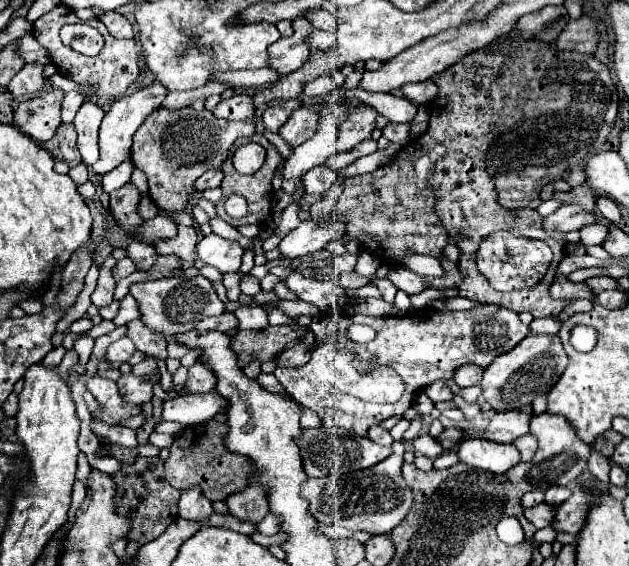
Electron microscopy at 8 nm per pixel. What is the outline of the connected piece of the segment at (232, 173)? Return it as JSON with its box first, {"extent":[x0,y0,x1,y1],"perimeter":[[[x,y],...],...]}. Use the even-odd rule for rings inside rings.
{"extent":[215,133,283,227],"perimeter":[[[255,133],[255,135],[251,135],[251,137],[241,137],[241,139],[237,139],[237,143],[233,143],[233,147],[229,149],[227,159],[223,161],[223,173],[225,173],[225,177],[223,177],[223,181],[221,181],[221,191],[223,191],[223,197],[215,203],[215,207],[217,207],[217,215],[219,215],[223,221],[227,221],[229,225],[233,225],[233,227],[247,225],[247,223],[265,225],[265,223],[269,221],[269,217],[271,217],[271,199],[273,199],[273,187],[271,187],[271,181],[273,181],[273,177],[275,177],[275,171],[277,171],[281,165],[283,165],[283,157],[279,155],[277,147],[275,147],[275,145],[271,145],[271,143],[269,143],[263,135]],[[247,143],[259,143],[259,145],[265,149],[267,157],[265,157],[263,167],[261,167],[257,173],[253,173],[253,175],[239,175],[239,173],[235,171],[233,163],[231,163],[231,157],[233,157],[233,153],[235,153],[235,149],[237,149],[237,147],[247,145]],[[231,193],[237,193],[237,195],[241,195],[241,197],[245,197],[245,199],[247,199],[249,213],[247,213],[245,217],[241,217],[241,219],[233,219],[233,217],[229,217],[229,215],[225,213],[225,209],[223,209],[223,203],[225,203],[225,199],[227,199]]]}

